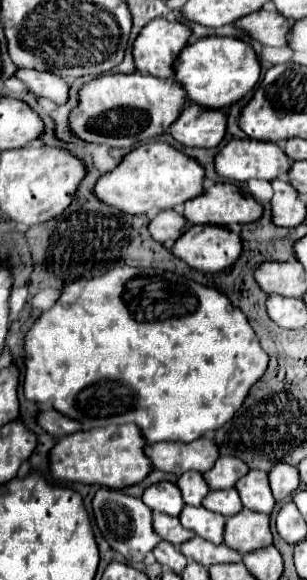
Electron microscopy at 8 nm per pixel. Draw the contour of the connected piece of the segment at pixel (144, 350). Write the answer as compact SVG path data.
M117 267L107 271L105 275L89 281L75 281L67 285L59 297L59 301L41 313L41 317L35 321L35 325L29 329L25 337L25 349L27 349L27 363L25 363L25 397L37 403L51 403L53 409L59 413L79 421L83 429L91 427L107 427L107 425L123 425L123 423L135 423L147 443L159 443L159 441L181 441L189 443L199 437L203 437L209 431L215 431L223 427L227 421L233 419L235 411L243 405L247 399L251 387L263 377L267 371L269 355L259 345L259 339L255 331L251 329L247 317L241 309L229 311L229 299L215 287L201 285L197 281L191 281L183 275L177 275L173 271L153 269L153 267Z

